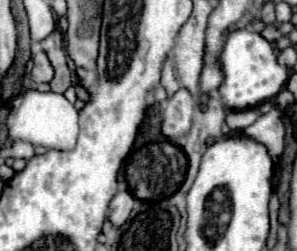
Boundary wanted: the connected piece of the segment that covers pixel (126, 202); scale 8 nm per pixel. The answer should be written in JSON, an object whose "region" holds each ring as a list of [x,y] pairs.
{"region":[[[122,189],[122,191],[118,191],[116,197],[110,201],[108,219],[118,227],[118,225],[122,225],[122,223],[128,219],[132,207],[134,207],[134,197],[132,197],[132,193],[128,193],[128,189]]]}

